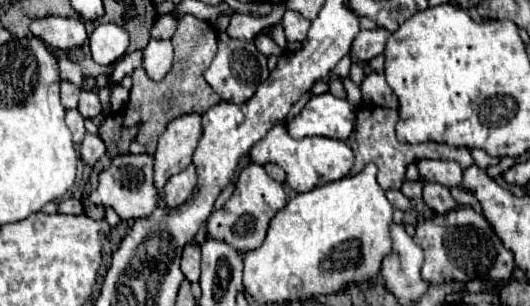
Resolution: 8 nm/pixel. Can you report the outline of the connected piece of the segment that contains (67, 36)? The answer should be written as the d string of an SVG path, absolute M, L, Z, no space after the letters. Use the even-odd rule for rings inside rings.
M42 18L34 20L30 30L52 48L72 50L86 42L86 24L82 18Z

